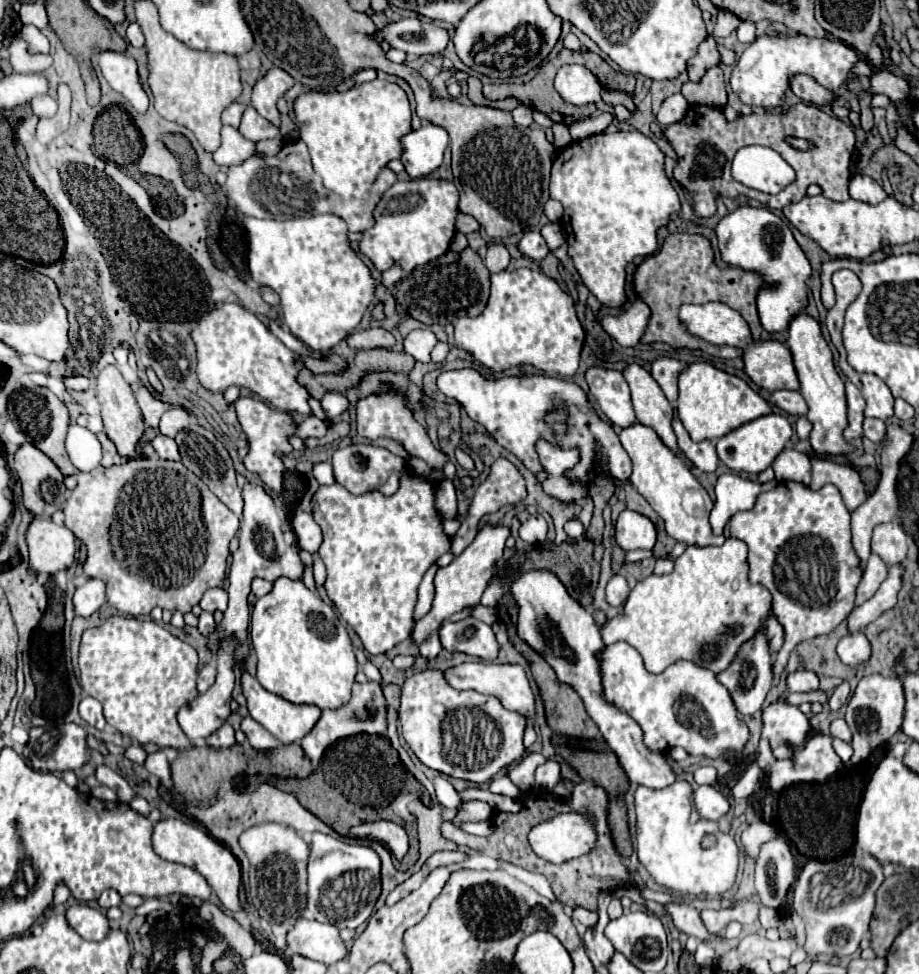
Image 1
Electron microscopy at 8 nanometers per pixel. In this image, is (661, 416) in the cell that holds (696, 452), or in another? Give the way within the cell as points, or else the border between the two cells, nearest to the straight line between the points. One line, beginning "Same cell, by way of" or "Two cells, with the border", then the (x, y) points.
Two cells, with the border (675, 416), (671, 424), (674, 433), (677, 437), (678, 447), (681, 449), (681, 452), (684, 452), (685, 460)

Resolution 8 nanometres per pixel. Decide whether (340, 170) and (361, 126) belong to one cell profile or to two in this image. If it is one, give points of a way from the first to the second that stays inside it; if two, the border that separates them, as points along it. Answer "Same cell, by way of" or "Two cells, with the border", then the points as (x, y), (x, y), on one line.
Same cell, by way of (350, 148)

